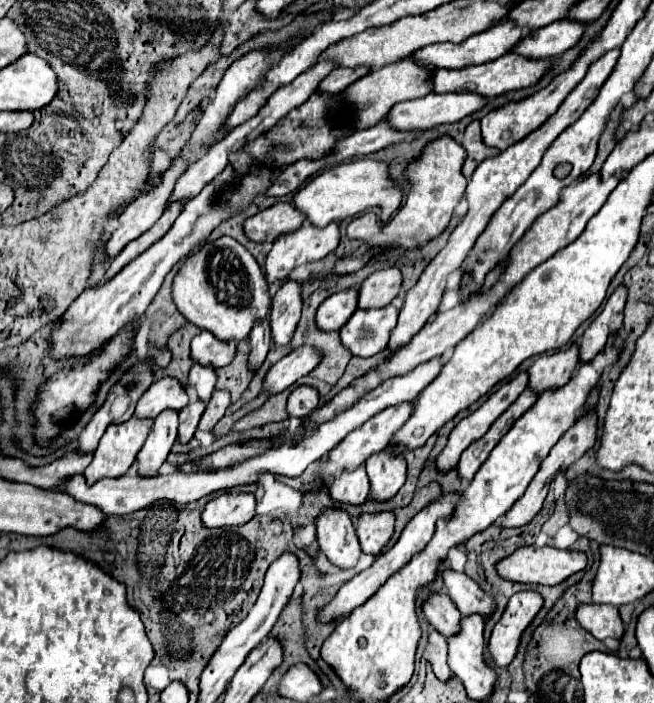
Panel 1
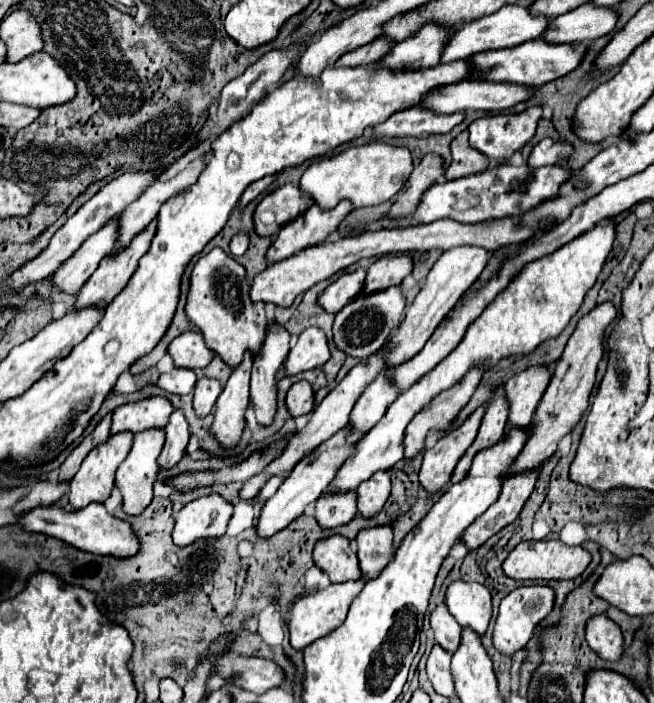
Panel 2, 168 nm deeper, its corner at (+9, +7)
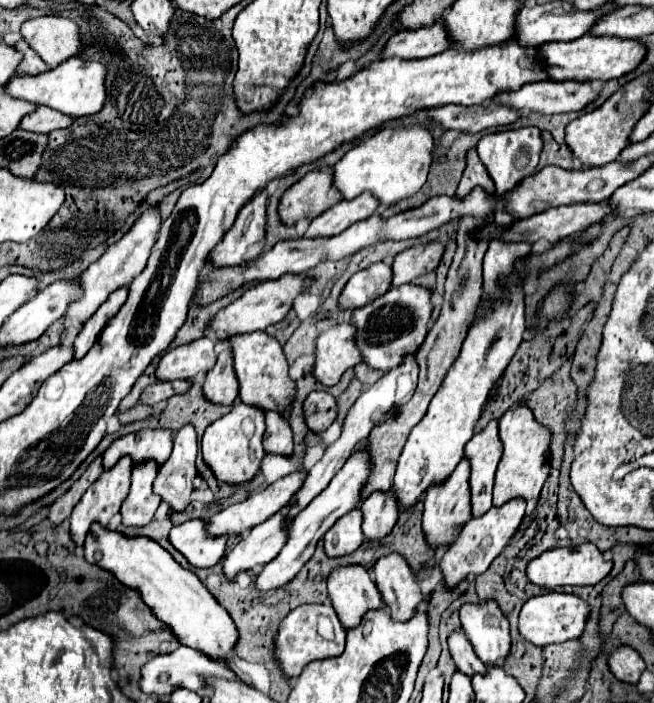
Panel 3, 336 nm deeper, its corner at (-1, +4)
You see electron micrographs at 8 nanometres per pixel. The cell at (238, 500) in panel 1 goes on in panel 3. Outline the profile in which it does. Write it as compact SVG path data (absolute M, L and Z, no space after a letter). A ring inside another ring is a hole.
M193 518L183 522L181 526L173 526L169 532L169 540L179 552L189 560L189 564L197 568L209 568L217 564L225 554L227 534L211 536L207 534L207 520Z

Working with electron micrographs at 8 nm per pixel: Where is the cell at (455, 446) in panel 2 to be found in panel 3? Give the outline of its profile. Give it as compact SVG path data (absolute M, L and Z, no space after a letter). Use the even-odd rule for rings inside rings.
M463 458L459 466L435 486L429 486L425 492L425 508L423 508L423 530L431 548L449 546L455 540L455 534L463 528L467 518L471 518L471 490L469 490L469 460Z

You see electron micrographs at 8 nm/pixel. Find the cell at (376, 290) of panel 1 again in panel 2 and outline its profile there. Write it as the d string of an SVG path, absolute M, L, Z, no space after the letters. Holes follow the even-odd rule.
M407 253L381 257L367 271L365 293L375 293L399 285L411 271L413 271L413 257Z

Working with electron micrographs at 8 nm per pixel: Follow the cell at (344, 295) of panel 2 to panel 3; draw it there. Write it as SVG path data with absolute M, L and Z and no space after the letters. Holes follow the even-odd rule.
M375 264L369 266L361 272L357 272L347 286L343 288L341 296L339 296L339 306L343 310L355 310L361 308L365 304L369 304L371 300L375 300L377 296L385 294L385 290L391 288L391 268L385 264Z

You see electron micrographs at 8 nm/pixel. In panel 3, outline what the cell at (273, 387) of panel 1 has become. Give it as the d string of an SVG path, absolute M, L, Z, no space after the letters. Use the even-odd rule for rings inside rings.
M337 324L317 338L313 376L319 378L319 382L323 382L325 386L337 384L341 374L349 366L361 362L361 354L355 346L353 332L355 332L353 326Z

